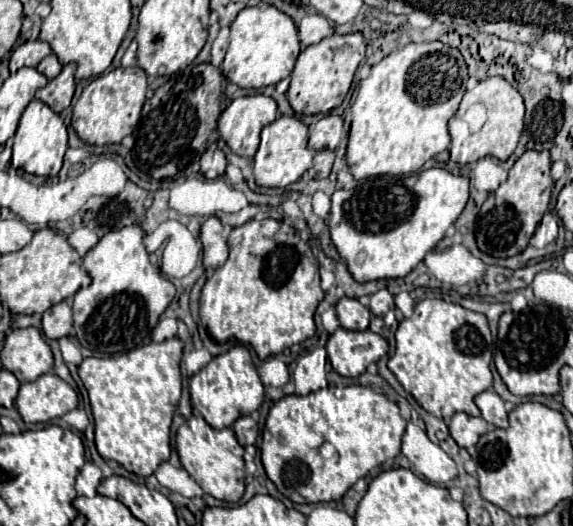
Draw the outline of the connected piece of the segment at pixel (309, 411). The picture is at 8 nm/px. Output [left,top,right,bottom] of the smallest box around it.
[260,385,406,503]

